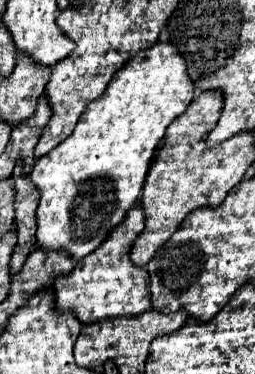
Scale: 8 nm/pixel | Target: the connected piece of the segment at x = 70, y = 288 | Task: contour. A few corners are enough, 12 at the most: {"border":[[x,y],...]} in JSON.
{"border":[[143,210],[69,276],[55,310],[83,322],[151,310],[149,274],[129,260]]}

